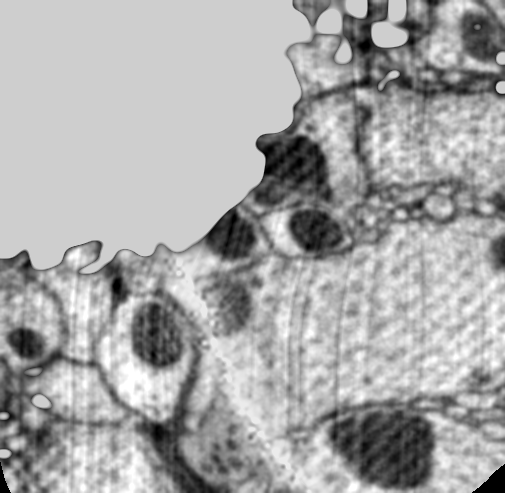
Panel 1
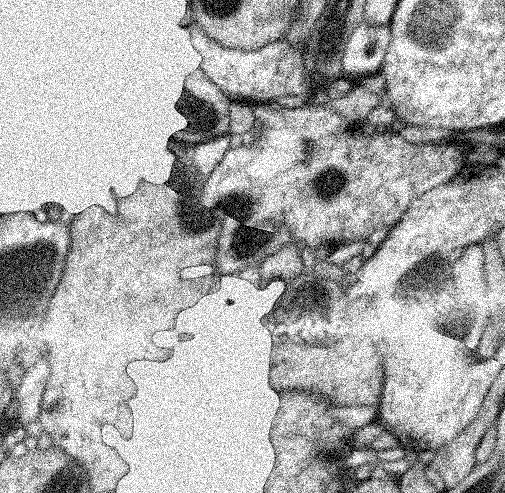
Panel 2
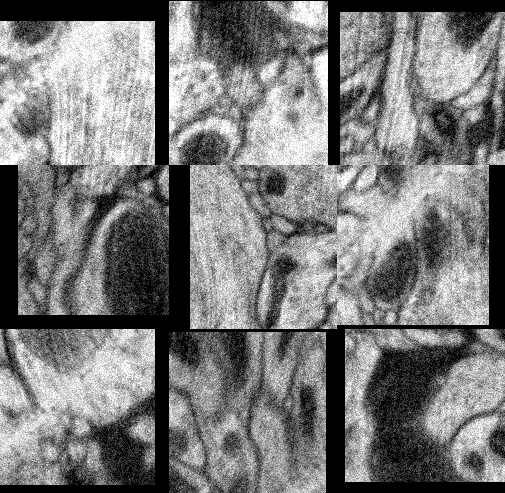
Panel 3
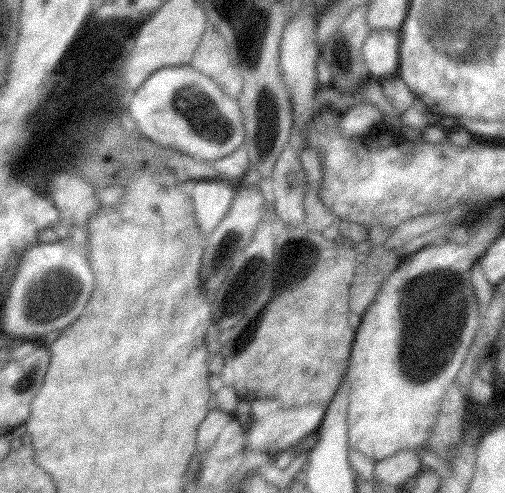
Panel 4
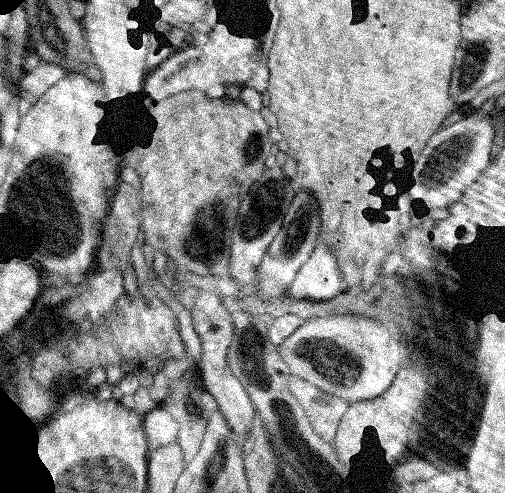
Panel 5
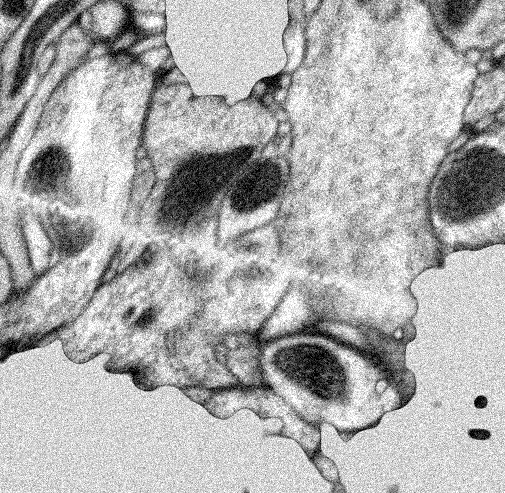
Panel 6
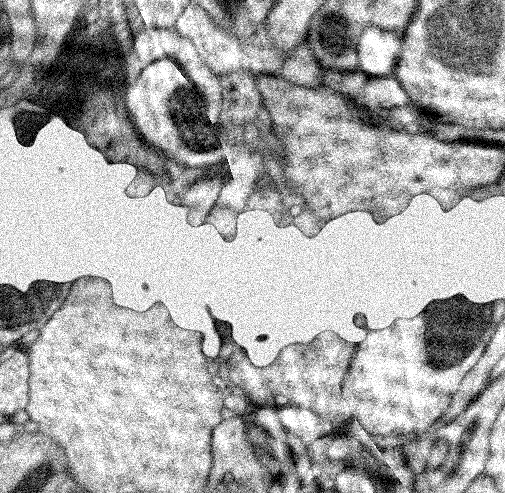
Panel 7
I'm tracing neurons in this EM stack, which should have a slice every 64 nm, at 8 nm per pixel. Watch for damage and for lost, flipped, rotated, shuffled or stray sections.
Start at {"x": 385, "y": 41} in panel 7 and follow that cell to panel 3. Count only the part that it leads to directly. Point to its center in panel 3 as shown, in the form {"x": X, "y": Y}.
{"x": 6, "y": 386}

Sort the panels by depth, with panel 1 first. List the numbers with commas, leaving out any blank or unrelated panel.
1, 2, 6, 7, 4, 5, 3

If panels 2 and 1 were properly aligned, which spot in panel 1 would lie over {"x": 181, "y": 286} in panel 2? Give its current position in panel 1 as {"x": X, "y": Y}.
{"x": 298, "y": 288}

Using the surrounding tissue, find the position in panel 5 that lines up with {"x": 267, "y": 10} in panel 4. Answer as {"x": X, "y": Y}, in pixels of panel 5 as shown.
{"x": 275, "y": 451}

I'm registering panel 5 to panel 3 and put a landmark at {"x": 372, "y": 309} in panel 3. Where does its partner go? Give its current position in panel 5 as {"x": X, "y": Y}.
{"x": 285, "y": 169}

